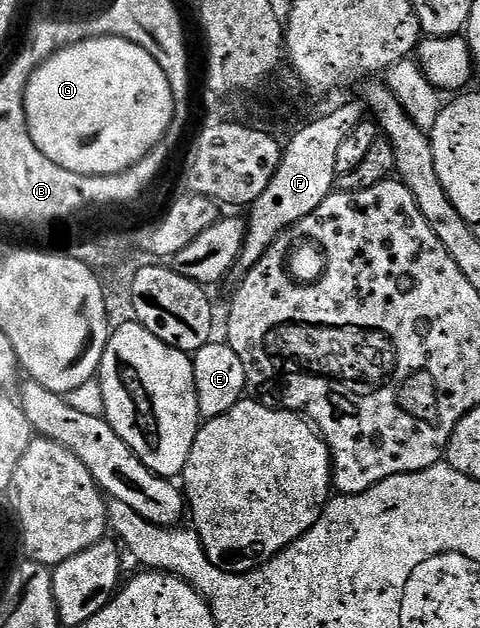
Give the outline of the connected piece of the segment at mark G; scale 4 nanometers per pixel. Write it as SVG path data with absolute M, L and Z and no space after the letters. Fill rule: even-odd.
M84 38L83 41L75 42L64 50L58 50L32 72L23 103L27 113L29 136L33 136L33 144L37 148L41 148L41 152L45 152L45 156L49 156L49 160L53 160L53 164L74 174L85 176L109 176L117 172L125 172L130 166L137 164L137 160L144 158L158 142L162 142L168 137L167 129L172 129L175 121L173 92L169 88L169 80L165 76L165 72L161 72L161 64L157 64L157 60L153 60L153 56L149 56L149 52L145 52L145 48L124 38Z

